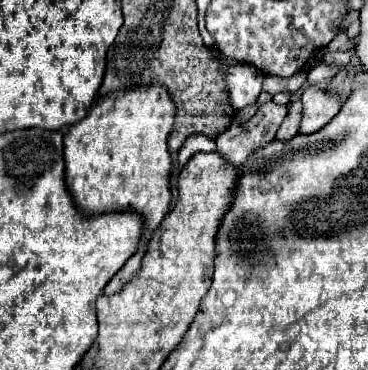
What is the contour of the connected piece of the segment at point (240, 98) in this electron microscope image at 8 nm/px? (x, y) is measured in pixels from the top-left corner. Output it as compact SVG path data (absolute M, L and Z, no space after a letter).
M225 62L221 64L225 66L225 82L229 88L229 98L233 108L241 110L245 106L255 104L261 94L263 74L247 64L239 64L239 66L227 66Z

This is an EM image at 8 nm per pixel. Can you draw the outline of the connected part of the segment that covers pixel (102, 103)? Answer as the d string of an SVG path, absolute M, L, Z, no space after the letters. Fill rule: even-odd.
M137 84L101 96L91 106L89 114L69 126L65 134L65 182L77 208L95 216L101 212L133 210L145 218L145 232L139 250L105 286L107 296L117 294L141 268L145 246L171 206L171 154L167 138L173 130L175 102L163 84Z

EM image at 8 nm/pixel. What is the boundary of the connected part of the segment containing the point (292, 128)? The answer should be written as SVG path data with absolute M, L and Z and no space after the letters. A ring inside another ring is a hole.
M293 100L291 106L289 106L289 114L287 118L283 120L281 128L279 128L279 134L277 134L277 140L281 142L289 142L293 136L299 134L299 122L301 122L301 114L303 114L303 106L301 106L301 100Z

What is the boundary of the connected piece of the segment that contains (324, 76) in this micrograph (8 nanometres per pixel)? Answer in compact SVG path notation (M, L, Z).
M319 62L319 64L307 74L307 82L309 82L309 84L317 84L317 82L323 82L323 80L329 80L329 78L333 78L341 68L343 68L343 64L329 66L329 64L325 64L325 62Z

